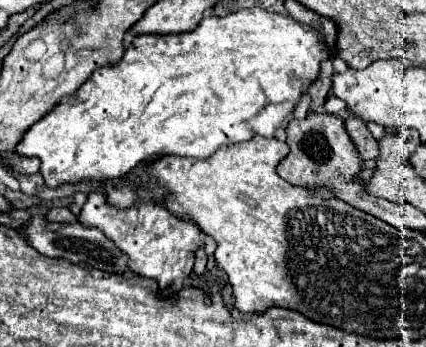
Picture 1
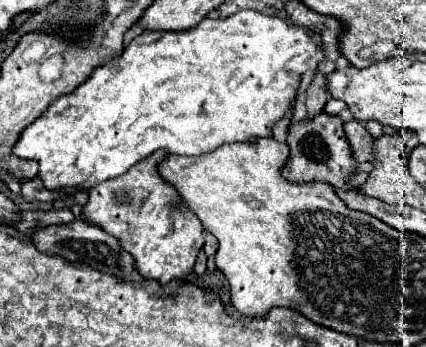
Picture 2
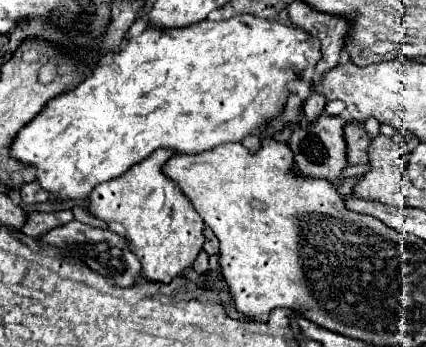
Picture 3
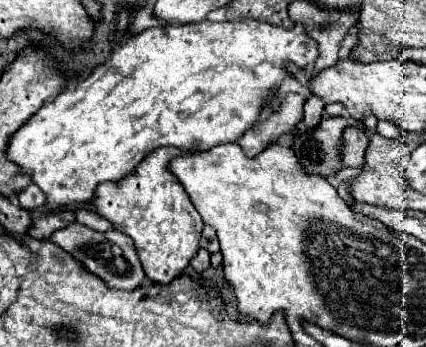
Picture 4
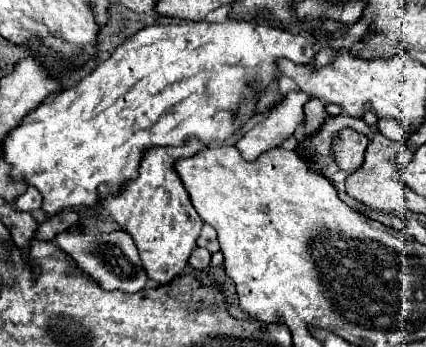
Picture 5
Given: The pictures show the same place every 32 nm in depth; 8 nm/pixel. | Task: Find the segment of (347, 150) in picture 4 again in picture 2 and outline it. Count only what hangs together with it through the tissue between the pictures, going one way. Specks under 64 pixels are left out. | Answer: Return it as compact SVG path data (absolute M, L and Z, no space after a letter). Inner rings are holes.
M350 120L344 124L346 138L352 146L352 158L356 162L368 162L372 160L372 136L366 132L364 124L358 120Z

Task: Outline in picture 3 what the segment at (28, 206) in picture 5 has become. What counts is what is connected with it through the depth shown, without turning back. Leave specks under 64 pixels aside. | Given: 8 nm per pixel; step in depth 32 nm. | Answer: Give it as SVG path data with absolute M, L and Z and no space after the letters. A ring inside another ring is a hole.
M30 182L24 188L20 188L20 198L28 206L30 204L40 204L40 202L46 202L48 200L48 192L44 192L36 182Z

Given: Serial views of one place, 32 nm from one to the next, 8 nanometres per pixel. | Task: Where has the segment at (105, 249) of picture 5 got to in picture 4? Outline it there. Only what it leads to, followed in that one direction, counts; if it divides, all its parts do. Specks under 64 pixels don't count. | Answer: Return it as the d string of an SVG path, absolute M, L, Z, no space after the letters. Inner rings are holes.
M72 222L64 230L54 232L50 238L54 244L58 244L62 250L66 250L74 260L84 264L84 268L92 274L96 274L108 288L120 288L120 290L136 290L144 284L146 274L142 270L142 264L138 260L136 248L132 244L132 238L124 236L122 232L94 232L78 222Z

